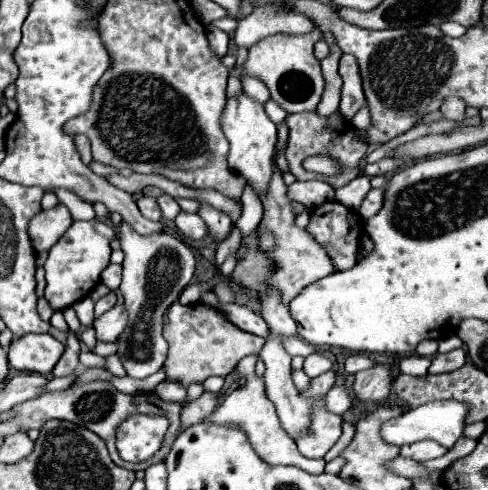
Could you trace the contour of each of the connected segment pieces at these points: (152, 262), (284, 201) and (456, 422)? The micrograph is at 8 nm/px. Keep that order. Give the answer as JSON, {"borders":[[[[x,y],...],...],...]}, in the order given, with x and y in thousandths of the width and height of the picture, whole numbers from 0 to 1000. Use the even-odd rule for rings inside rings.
{"borders":[[[[266,455],[246,459],[246,504],[254,512],[254,557],[246,594],[254,602],[254,622],[266,643],[262,671],[242,692],[242,724],[258,761],[275,773],[295,773],[320,761],[344,720],[344,700],[332,688],[332,651],[344,627],[369,606],[373,590],[389,578],[398,561],[398,520],[385,500],[344,471],[283,480]]],[[[561,341],[557,373],[551,378],[545,402],[537,406],[537,416],[541,424],[537,451],[520,469],[520,476],[504,488],[512,512],[500,524],[500,533],[492,533],[488,545],[480,549],[475,569],[488,573],[488,578],[496,578],[496,582],[504,582],[504,586],[512,586],[516,594],[533,594],[545,582],[557,582],[557,586],[566,586],[566,590],[578,594],[582,618],[594,618],[598,606],[602,606],[602,598],[611,590],[631,586],[639,573],[652,573],[652,569],[684,557],[689,549],[684,549],[680,529],[664,512],[664,504],[652,500],[648,488],[627,467],[615,467],[602,455],[607,431],[598,422],[598,406],[590,402],[590,382],[578,369],[578,353],[566,341]],[[533,471],[566,476],[566,492],[574,492],[574,500],[566,500],[566,508],[557,516],[533,516],[533,512],[525,512],[520,500],[529,492]]],[[[885,818],[873,827],[861,827],[852,835],[836,835],[828,847],[799,855],[783,867],[783,896],[803,904],[803,908],[836,908],[852,904],[865,896],[885,896],[914,916],[922,916],[951,884],[955,871],[955,851],[959,851],[959,827],[947,818]]]]}

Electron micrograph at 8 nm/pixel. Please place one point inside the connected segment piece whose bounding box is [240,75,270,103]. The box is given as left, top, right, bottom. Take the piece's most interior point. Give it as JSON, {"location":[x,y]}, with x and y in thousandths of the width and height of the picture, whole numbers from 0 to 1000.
{"location":[514,173]}

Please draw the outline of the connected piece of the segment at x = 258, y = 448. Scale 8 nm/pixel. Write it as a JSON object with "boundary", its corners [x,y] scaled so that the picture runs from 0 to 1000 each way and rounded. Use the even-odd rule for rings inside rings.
{"boundary":[[[508,724],[500,729],[484,757],[492,765],[504,769],[504,782],[496,790],[488,790],[484,798],[475,798],[459,818],[455,827],[443,831],[443,839],[434,839],[418,863],[443,863],[443,867],[480,867],[488,871],[492,880],[504,880],[504,892],[516,908],[516,916],[525,920],[525,929],[545,941],[549,949],[590,949],[590,945],[607,945],[615,957],[631,961],[631,965],[660,965],[664,961],[664,937],[656,937],[656,949],[648,949],[643,937],[631,937],[631,933],[619,933],[619,924],[611,920],[609,908],[598,898],[586,880],[578,876],[574,867],[574,855],[566,847],[566,831],[557,827],[557,818],[545,810],[541,802],[541,778],[533,769],[525,769],[520,761],[520,745],[533,729],[529,724]]]}

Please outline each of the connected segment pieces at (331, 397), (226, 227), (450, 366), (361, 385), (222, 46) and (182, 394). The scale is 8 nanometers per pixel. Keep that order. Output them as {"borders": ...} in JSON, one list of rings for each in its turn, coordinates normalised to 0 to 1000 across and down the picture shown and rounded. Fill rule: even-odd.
{"borders":[[[[689,786],[676,794],[672,810],[668,810],[668,831],[689,843],[689,847],[705,847],[717,831],[721,831],[721,806],[705,786]]],[[[410,410],[410,427],[406,427],[406,439],[426,455],[426,467],[430,467],[430,480],[443,484],[443,492],[459,492],[475,467],[475,447],[467,435],[455,435],[451,427],[434,422],[430,414],[422,410]]],[[[930,712],[922,720],[893,720],[885,729],[885,745],[877,753],[877,761],[922,761],[922,757],[934,757],[943,753],[947,745],[955,741],[955,720],[947,712]]],[[[762,745],[750,757],[725,765],[725,802],[738,818],[787,822],[795,814],[803,786],[803,749],[799,745]]],[[[426,51],[426,55],[422,55],[422,67],[426,67],[426,84],[430,84],[430,96],[434,96],[439,112],[459,116],[459,112],[463,112],[463,104],[467,104],[471,76],[467,76],[459,63],[451,63],[447,55],[434,55],[434,51]]],[[[332,778],[320,794],[324,810],[332,810],[336,818],[381,818],[381,794],[369,794],[365,786],[357,786],[357,778]]]]}

